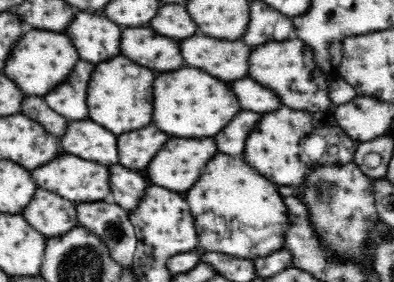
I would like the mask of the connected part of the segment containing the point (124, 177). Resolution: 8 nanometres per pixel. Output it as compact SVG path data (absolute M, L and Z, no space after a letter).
M119 163L113 165L113 197L115 203L125 207L125 210L135 210L139 205L141 197L147 189L145 177L141 177L135 171L123 169Z

